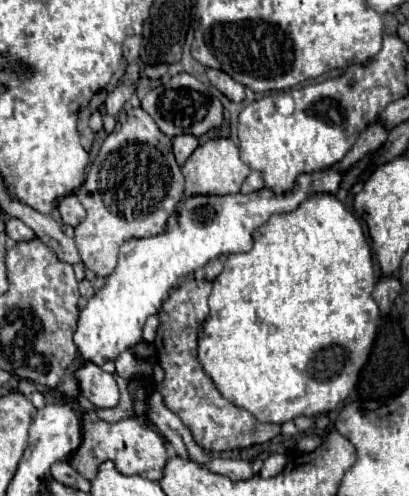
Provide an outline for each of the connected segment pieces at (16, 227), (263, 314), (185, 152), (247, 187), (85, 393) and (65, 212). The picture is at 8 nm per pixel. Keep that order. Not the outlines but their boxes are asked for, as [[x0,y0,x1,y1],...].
[[6,217,34,241],[198,193,380,425],[172,135,198,165],[242,171,264,193],[74,363,120,407],[58,193,86,227]]

